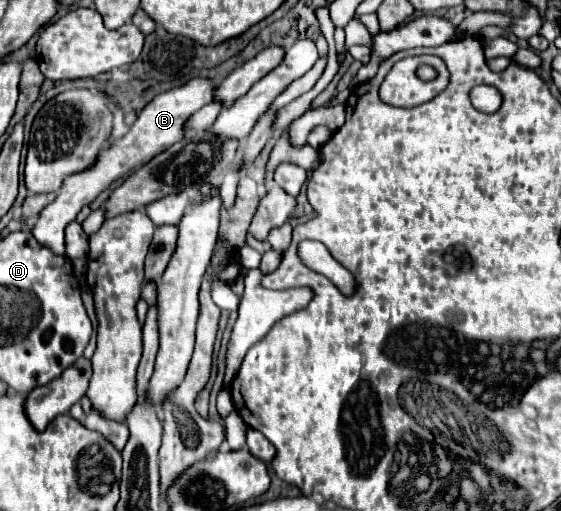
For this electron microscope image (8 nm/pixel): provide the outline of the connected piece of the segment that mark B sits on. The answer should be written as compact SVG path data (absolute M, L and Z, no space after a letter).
M191 78L177 88L157 94L143 108L143 112L139 114L131 130L117 144L111 144L109 148L101 152L93 168L65 180L63 188L59 190L59 196L41 210L39 220L31 230L35 240L43 244L45 248L49 248L53 254L65 254L65 228L71 220L75 220L77 212L89 202L93 202L95 196L99 196L105 188L109 188L113 180L125 178L129 172L133 172L133 168L137 168L137 164L145 164L149 162L149 158L155 158L157 154L167 150L171 144L181 142L185 138L187 120L191 118L193 112L197 112L201 106L209 104L215 98L215 88L217 88L217 82L211 78Z

